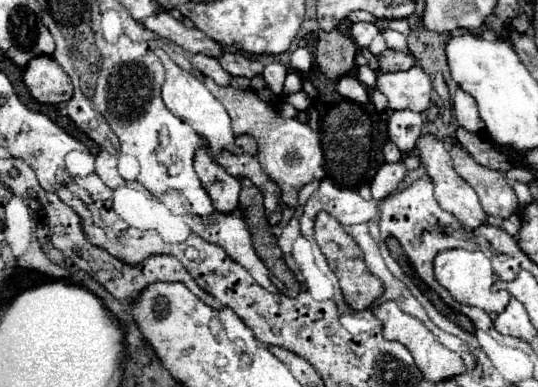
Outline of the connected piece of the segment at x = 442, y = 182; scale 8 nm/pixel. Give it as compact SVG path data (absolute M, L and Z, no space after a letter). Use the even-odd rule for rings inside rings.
M422 134L416 140L414 154L420 158L420 162L424 164L428 176L432 178L432 182L436 186L436 200L446 212L454 214L460 220L460 224L466 226L468 230L474 230L476 226L486 222L486 214L484 214L484 210L482 210L482 206L478 202L478 196L476 196L474 188L456 174L456 170L452 166L452 160L450 160L450 154L448 154L448 146L442 140L438 140L434 134Z

